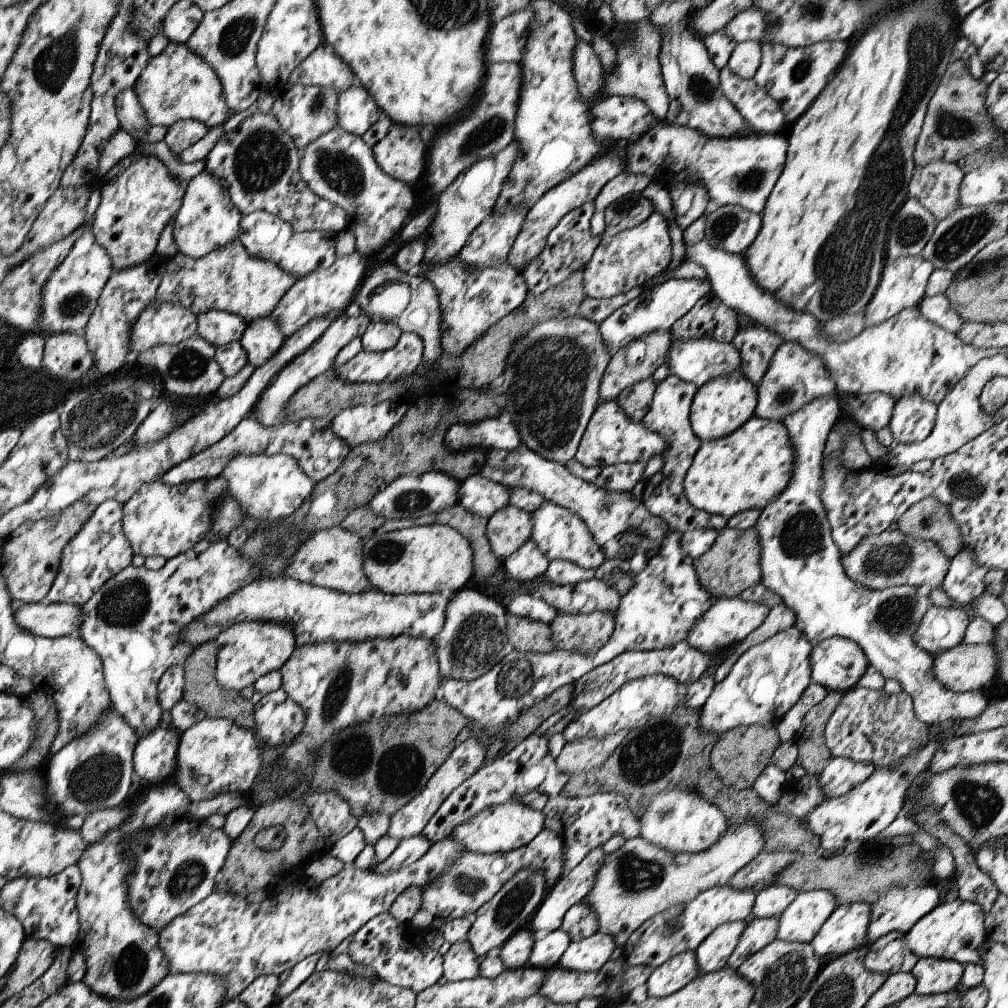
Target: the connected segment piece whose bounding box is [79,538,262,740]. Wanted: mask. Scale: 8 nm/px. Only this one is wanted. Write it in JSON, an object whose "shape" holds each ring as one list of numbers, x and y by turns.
{"shape":[[204,538,197,542,193,549,167,559,165,565,157,571,147,569,144,565,127,566,114,578,102,584,99,591,94,592,94,596,86,604,81,604,82,624,79,630,81,637,101,656,112,705,126,720,126,724,134,728,136,740,156,730,162,723,163,710,157,698,161,677,172,666,182,666,195,650,190,642,182,640,182,632,186,630,186,626,194,622,198,616,210,612,222,600,230,598,244,584,257,580,258,574,262,574,262,568,242,558,226,540,208,542,208,538]]}

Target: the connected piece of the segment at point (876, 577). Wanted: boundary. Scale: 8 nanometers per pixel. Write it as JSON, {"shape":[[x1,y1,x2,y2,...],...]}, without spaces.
{"shape":[[886,529,882,534,872,534,864,538,848,556,840,558,848,578,860,586,866,586,870,590,882,590,912,585,914,588,928,590,931,604,942,608,950,607,951,598,942,588,950,561,951,559,942,554,942,550,934,542,906,536,899,529]]}

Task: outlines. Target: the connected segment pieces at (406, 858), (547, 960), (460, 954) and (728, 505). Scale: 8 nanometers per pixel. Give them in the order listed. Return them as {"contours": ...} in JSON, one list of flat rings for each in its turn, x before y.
{"contours":[[[422,834,402,839,392,854,373,868,373,873,388,874,388,872,398,872,400,868,410,866,410,864,425,856,432,844,433,842,430,842,428,838,424,838]],[[561,928,554,930,542,940,534,941,527,966,546,971,553,969,559,965,559,960,570,946,570,943,570,936,564,930]],[[468,940,455,944,443,956,443,975,447,982,472,980,480,974,480,962]],[[754,416,730,436,700,443,684,476,684,492,694,508,727,519,745,510,762,510,786,490,794,458,796,448,784,421]]]}

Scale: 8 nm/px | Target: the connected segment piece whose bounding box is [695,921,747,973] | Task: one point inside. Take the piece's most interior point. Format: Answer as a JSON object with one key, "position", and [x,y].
{"position":[712,955]}

